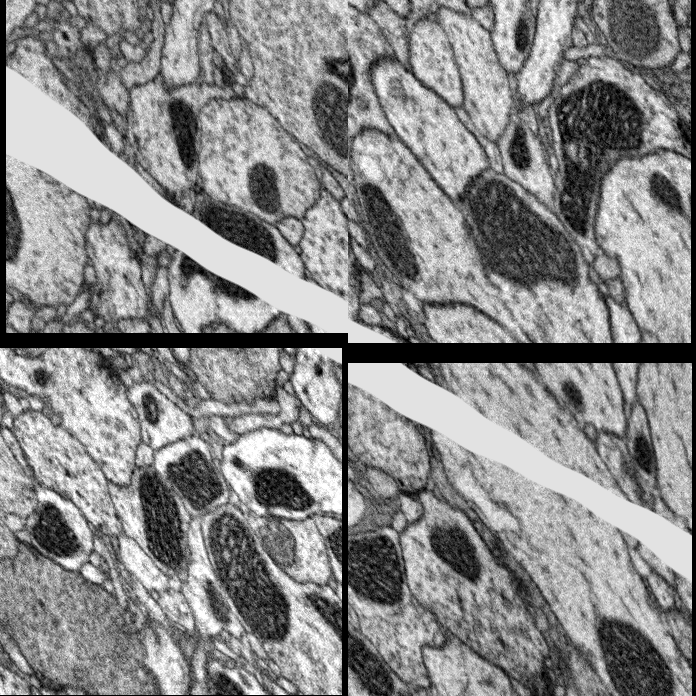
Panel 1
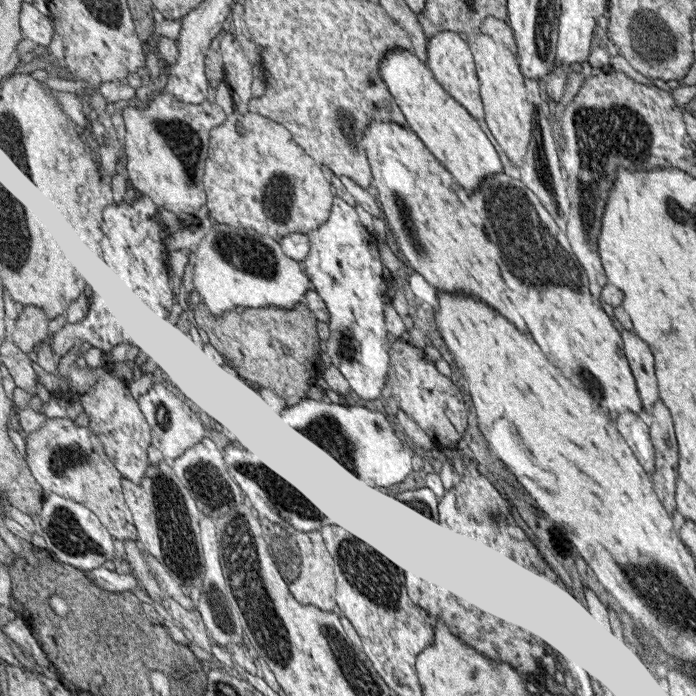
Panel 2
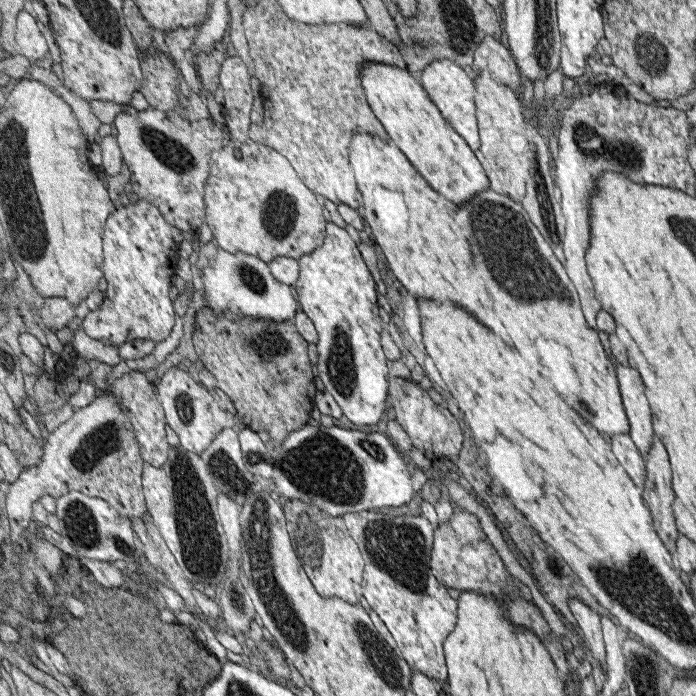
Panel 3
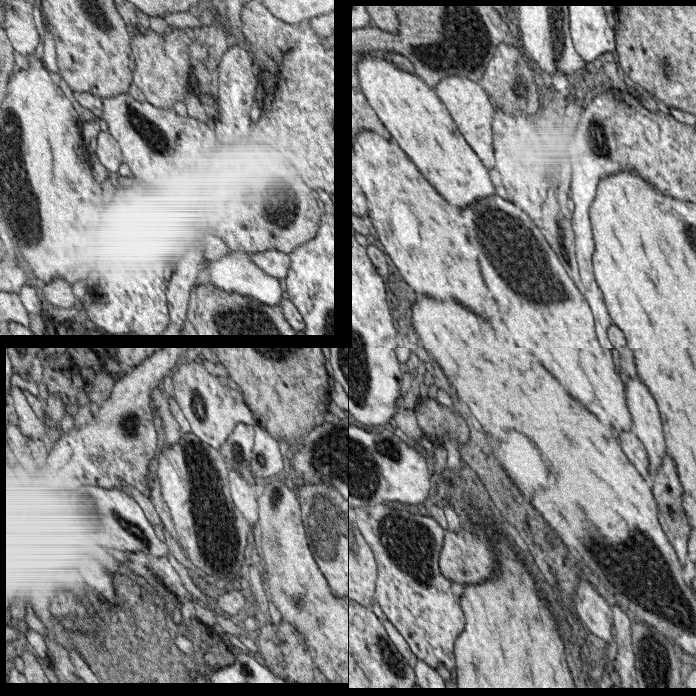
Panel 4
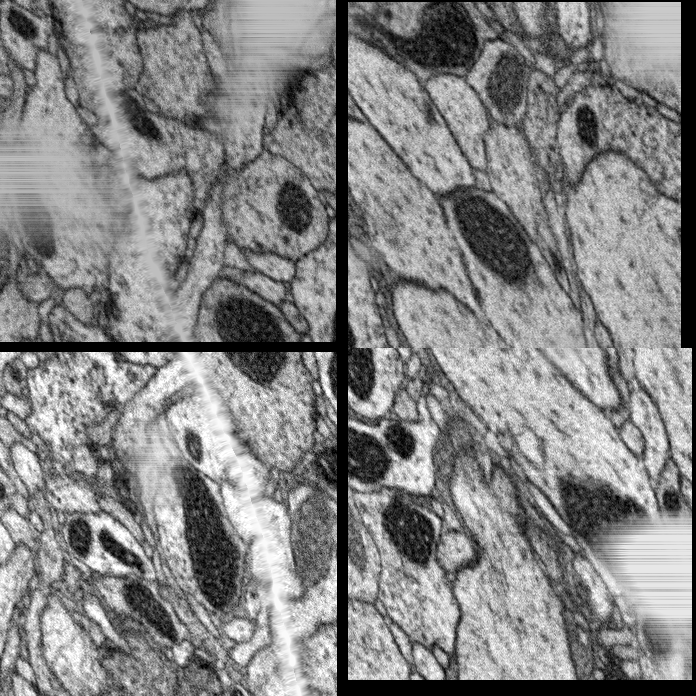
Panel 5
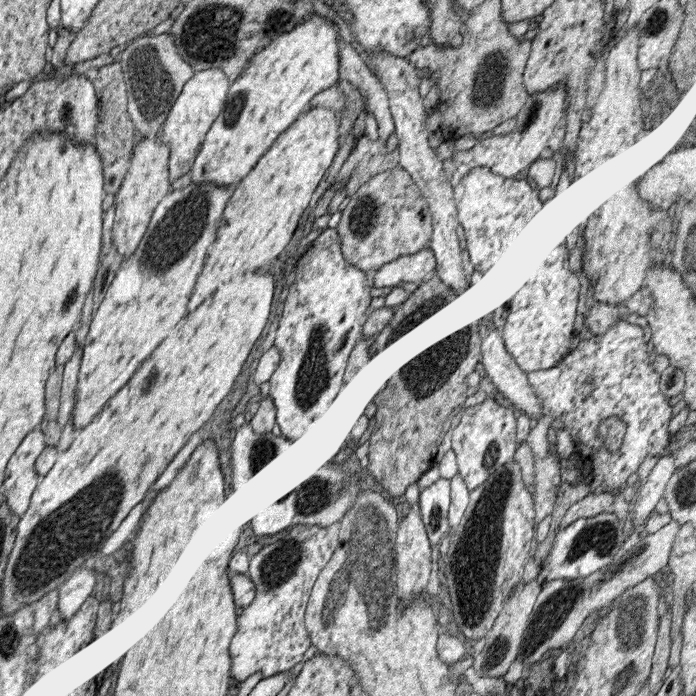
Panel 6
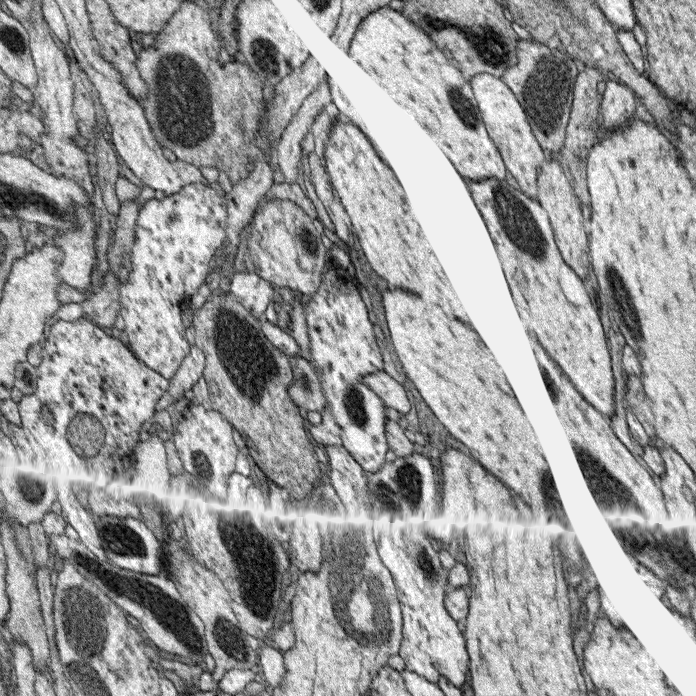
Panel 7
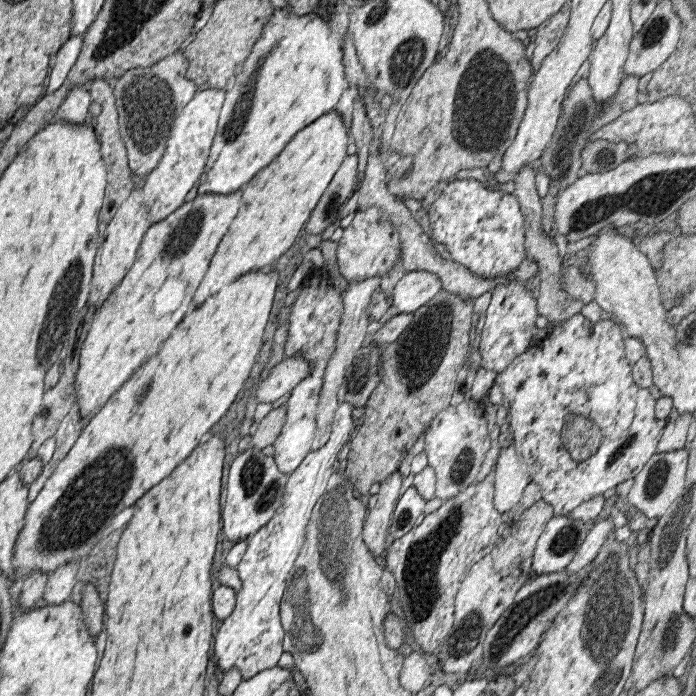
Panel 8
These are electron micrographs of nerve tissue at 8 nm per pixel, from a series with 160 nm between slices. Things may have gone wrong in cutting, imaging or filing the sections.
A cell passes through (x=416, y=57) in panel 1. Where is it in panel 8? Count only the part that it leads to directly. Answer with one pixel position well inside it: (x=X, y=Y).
(x=163, y=191)

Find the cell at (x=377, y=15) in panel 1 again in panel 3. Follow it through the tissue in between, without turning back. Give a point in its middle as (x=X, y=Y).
(x=379, y=17)

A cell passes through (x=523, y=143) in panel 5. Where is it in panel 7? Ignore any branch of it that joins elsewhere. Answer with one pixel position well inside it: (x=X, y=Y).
(x=554, y=194)

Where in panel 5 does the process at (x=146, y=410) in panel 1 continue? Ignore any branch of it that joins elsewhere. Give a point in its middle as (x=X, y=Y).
(x=207, y=438)

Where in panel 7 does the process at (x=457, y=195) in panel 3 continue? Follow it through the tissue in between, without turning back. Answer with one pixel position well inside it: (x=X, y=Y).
(x=399, y=67)

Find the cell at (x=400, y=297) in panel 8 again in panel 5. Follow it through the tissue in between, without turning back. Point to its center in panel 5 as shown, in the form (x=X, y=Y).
(x=284, y=270)

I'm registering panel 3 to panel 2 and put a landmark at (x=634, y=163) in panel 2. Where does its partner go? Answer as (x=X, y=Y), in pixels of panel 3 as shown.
(x=624, y=176)

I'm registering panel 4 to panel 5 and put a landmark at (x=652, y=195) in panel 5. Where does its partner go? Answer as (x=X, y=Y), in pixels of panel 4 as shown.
(x=674, y=205)

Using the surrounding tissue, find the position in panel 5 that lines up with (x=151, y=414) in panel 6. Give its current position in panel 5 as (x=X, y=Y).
(x=530, y=397)

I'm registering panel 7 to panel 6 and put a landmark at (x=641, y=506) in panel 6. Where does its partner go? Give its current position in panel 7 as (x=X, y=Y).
(x=65, y=500)

